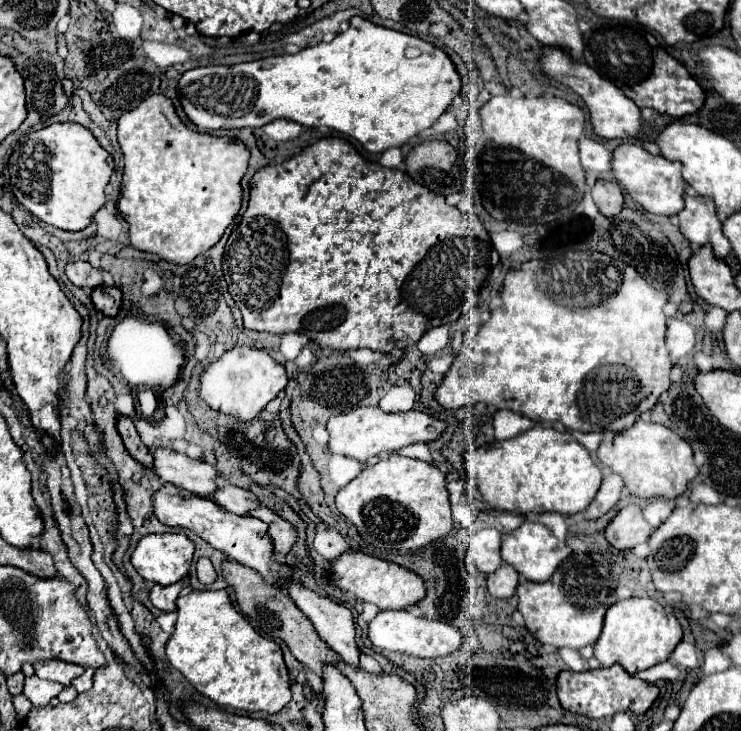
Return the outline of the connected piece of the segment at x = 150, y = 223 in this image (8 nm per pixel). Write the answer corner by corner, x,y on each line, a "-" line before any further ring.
154,94
118,120
118,142
124,152
124,178
118,210
130,224
130,244
154,252
174,264
188,264
222,238
242,206
240,180
246,174
250,150
232,138
216,138
188,128
176,114
172,100

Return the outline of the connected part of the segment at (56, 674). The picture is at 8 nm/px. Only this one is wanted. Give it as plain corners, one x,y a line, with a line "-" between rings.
48,660
44,664
36,664
36,676
38,678
48,678
54,682
60,682
64,686
70,686
70,682
74,678
78,678
80,674
84,674
84,666
80,664
68,664
62,660

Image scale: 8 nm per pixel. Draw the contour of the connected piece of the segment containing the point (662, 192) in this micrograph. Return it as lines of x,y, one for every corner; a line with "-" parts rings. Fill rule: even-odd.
620,144
614,150
612,170
618,182
628,190
634,202
642,204
648,212
658,216
676,216
684,206
686,180
680,176
682,164
666,160
664,156
654,156
640,144

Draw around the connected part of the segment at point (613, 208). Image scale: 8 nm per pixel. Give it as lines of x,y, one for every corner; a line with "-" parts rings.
598,180
592,188
592,198
598,206
598,210
604,216
616,216
622,210
624,204
624,196
622,196
622,188
616,182
610,180

